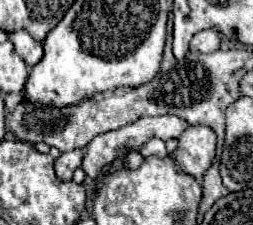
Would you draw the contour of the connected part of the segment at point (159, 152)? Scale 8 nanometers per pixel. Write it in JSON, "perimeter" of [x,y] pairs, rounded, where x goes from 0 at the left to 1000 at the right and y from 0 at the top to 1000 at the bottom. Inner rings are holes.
{"perimeter":[[[632,613],[585,622],[585,631],[553,658],[553,684],[561,684],[561,693],[625,693],[625,702],[672,693],[672,676],[656,667],[656,649],[648,649],[648,631],[640,631]]]}

